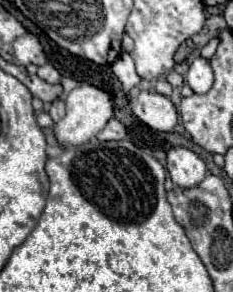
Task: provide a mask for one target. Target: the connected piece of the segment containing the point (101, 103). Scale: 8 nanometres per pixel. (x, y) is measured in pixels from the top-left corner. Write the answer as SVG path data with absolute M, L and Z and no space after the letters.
M91 83L75 87L67 99L67 113L55 123L55 137L61 145L81 145L107 125L113 117L113 97L109 91L99 89Z

